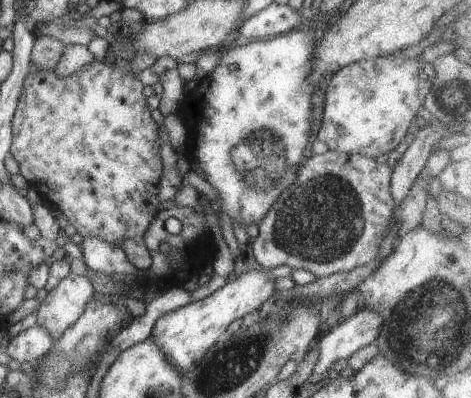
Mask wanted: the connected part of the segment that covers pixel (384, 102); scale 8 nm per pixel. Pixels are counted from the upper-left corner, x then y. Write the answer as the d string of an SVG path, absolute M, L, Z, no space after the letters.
M398 55L369 57L341 67L332 75L325 87L323 119L317 140L323 142L328 150L358 153L369 158L387 154L404 140L407 128L417 117L417 110L423 106L424 100L429 96L434 76L431 63L420 61L418 57L405 60Z

